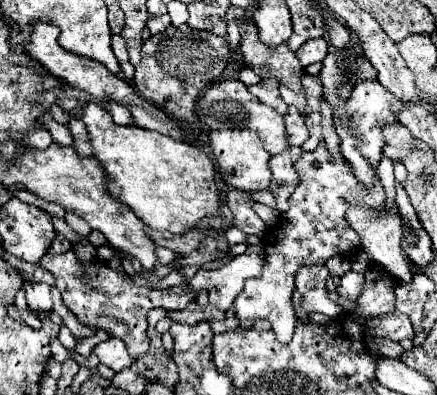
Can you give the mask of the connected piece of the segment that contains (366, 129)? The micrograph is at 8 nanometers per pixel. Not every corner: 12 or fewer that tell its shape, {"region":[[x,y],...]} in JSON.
{"region":[[379,82],[353,88],[345,116],[353,116],[357,150],[375,170],[381,126],[397,124],[405,106]]}

